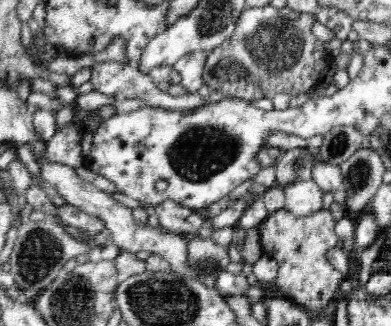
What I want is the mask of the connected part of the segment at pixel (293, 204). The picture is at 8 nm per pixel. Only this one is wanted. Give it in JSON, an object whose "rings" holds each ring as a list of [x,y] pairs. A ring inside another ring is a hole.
{"rings":[[[313,181],[291,182],[282,187],[285,192],[285,209],[296,217],[304,217],[322,210],[325,192]]]}

